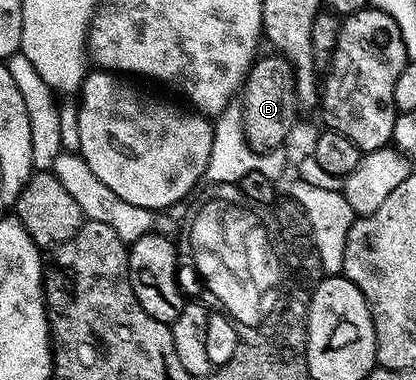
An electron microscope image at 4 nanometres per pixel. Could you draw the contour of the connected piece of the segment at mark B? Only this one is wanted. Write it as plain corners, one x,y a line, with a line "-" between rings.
260,56
251,66
245,78
245,88
241,93
243,138
249,143
254,153
273,153
282,150
286,143
286,135
297,120
295,72
291,70
291,65
284,57
270,56

